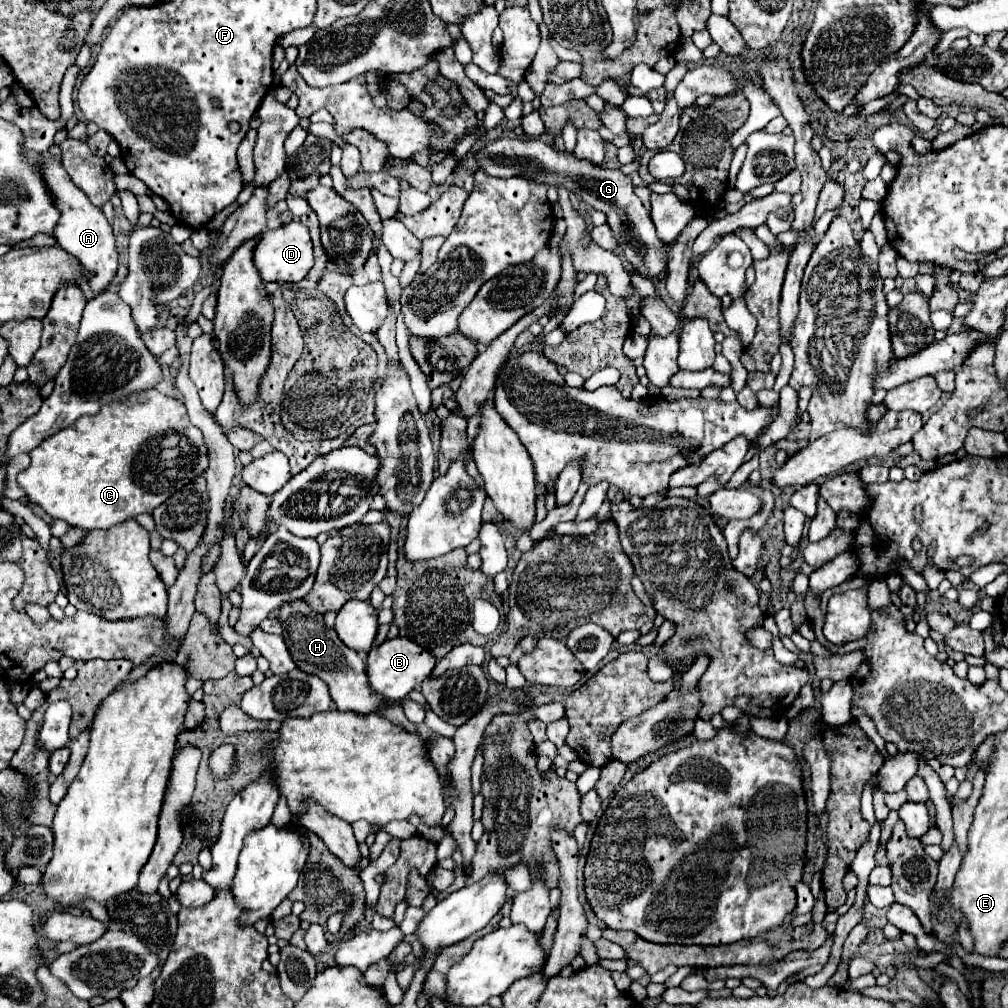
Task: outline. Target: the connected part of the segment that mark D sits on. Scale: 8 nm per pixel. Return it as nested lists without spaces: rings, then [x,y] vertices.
[[[288,223],[282,225],[274,231],[264,231],[258,237],[258,243],[254,247],[254,265],[260,273],[260,279],[264,283],[268,281],[276,281],[276,283],[286,283],[286,281],[300,281],[308,269],[314,263],[314,255],[312,255],[312,241],[308,235],[308,229],[302,223]]]

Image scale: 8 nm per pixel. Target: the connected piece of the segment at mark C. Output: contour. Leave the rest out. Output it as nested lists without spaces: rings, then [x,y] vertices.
[[[156,389],[130,397],[124,403],[104,405],[100,413],[80,417],[72,427],[44,439],[30,451],[32,463],[18,473],[18,485],[26,491],[26,501],[42,507],[52,519],[62,519],[84,531],[104,529],[132,519],[140,513],[152,513],[174,491],[182,489],[208,467],[206,445],[198,427],[190,425],[186,407]]]

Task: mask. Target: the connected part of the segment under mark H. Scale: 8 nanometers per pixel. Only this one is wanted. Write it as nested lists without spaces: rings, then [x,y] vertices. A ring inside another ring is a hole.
[[[290,601],[278,609],[278,619],[284,623],[284,643],[298,669],[320,677],[328,687],[338,711],[352,711],[358,715],[380,713],[386,707],[386,701],[380,695],[372,695],[366,679],[366,667],[362,657],[346,647],[334,629],[326,627],[324,617],[314,613],[304,601]]]

